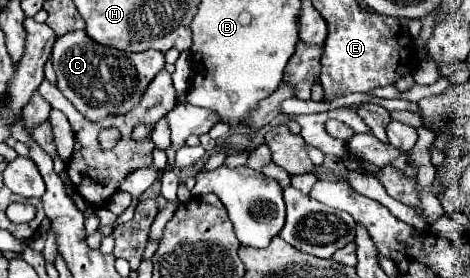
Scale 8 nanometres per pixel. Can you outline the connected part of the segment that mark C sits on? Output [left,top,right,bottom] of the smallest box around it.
[53,31,163,121]

